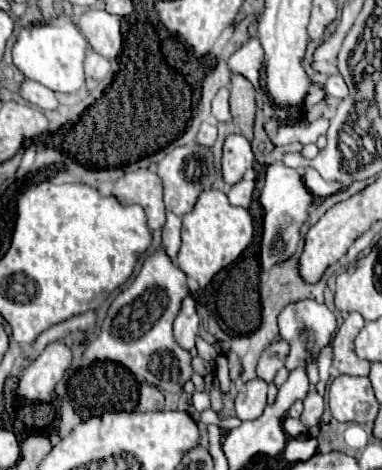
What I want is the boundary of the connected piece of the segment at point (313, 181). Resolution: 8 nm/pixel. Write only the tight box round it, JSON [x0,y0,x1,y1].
[302,167,342,197]

